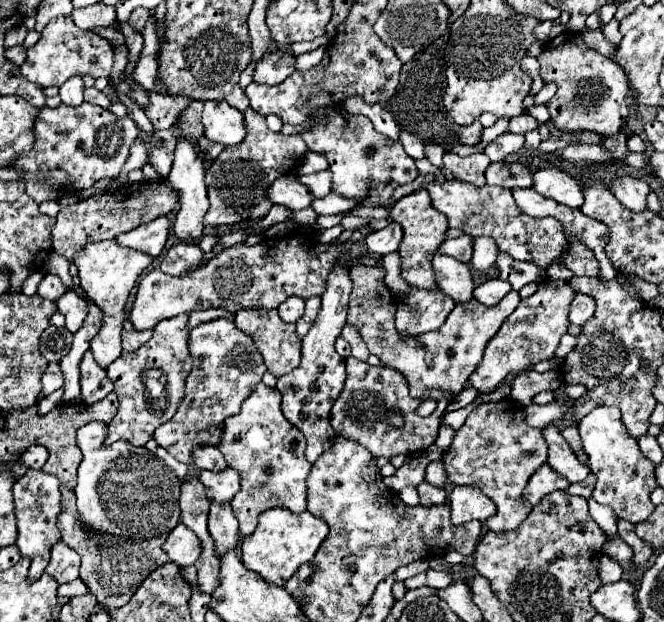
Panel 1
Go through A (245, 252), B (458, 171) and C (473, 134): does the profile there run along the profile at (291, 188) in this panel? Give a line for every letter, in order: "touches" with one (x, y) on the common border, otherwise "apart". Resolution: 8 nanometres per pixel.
A: apart
B: apart
C: apart

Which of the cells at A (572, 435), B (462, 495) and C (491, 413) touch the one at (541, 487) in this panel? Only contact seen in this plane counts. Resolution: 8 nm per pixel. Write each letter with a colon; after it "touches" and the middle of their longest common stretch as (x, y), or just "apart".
A: apart
B: apart
C: touches (527, 484)

